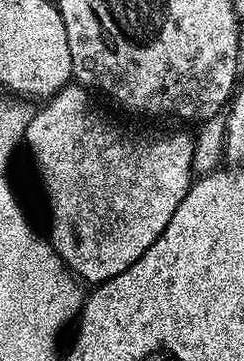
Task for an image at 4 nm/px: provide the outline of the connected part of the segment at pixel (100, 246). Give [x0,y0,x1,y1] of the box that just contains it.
[25,82,194,286]

